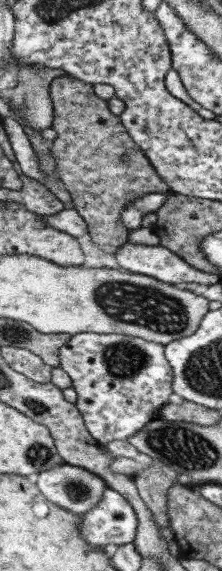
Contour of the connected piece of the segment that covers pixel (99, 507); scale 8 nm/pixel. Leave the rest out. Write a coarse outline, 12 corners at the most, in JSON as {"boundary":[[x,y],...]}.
{"boundary":[[105,486],[80,516],[91,550],[110,553],[134,542],[131,504]]}

